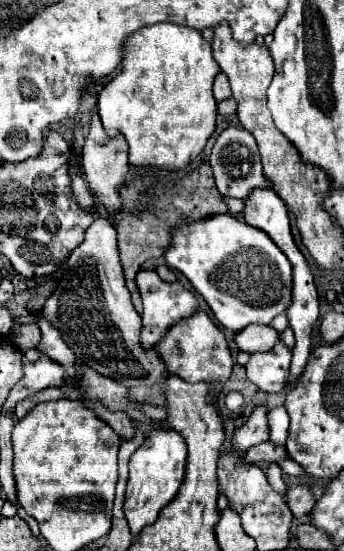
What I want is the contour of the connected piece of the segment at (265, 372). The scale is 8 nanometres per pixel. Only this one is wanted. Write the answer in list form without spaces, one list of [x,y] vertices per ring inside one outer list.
[[[278,341],[268,353],[254,353],[250,355],[250,361],[246,363],[248,379],[266,393],[278,393],[284,391],[288,367],[290,367],[292,351],[284,345],[284,341]]]

